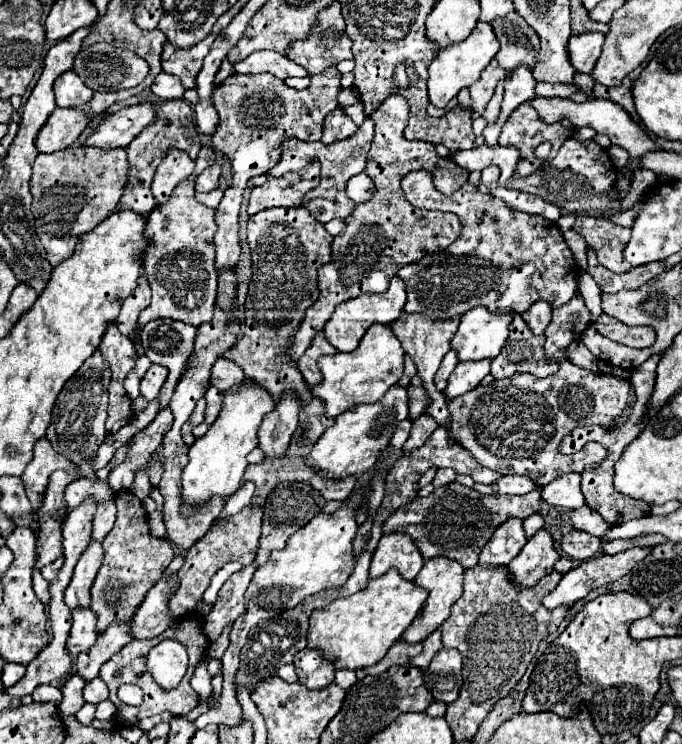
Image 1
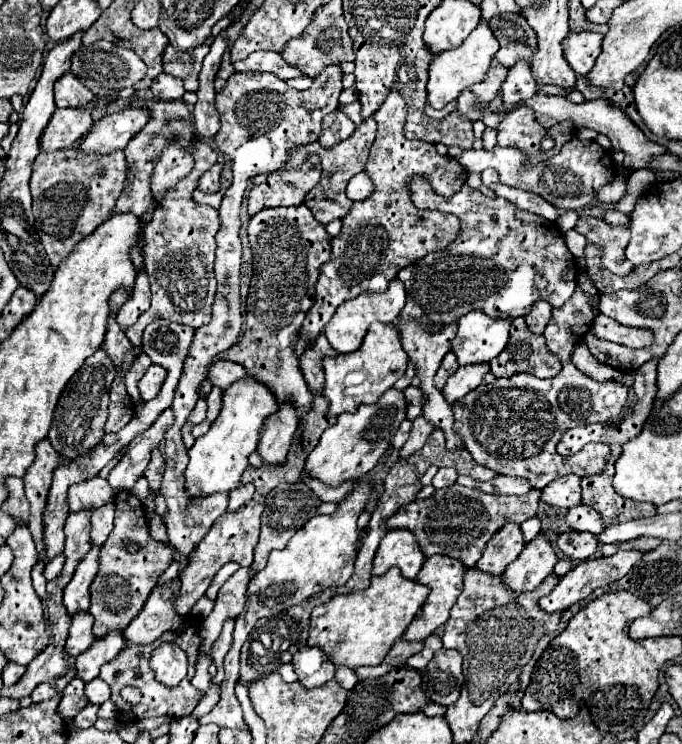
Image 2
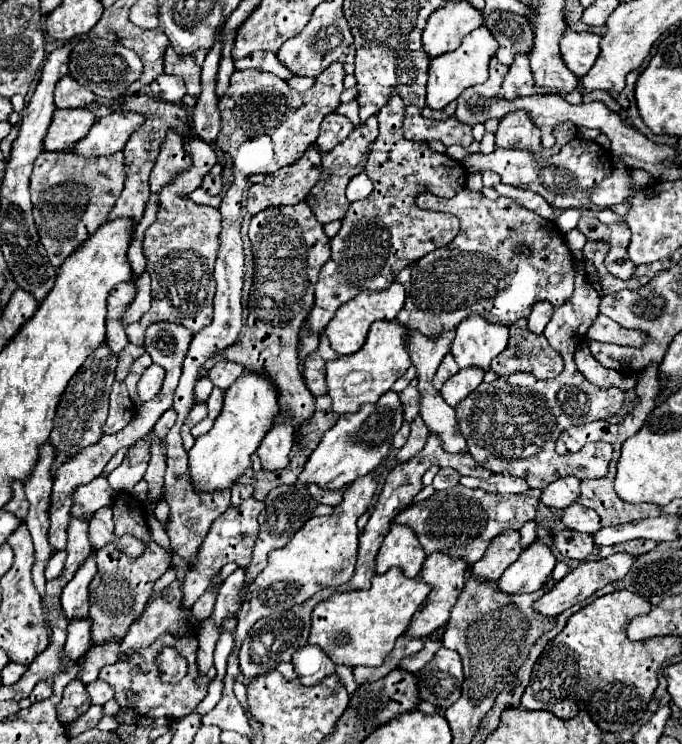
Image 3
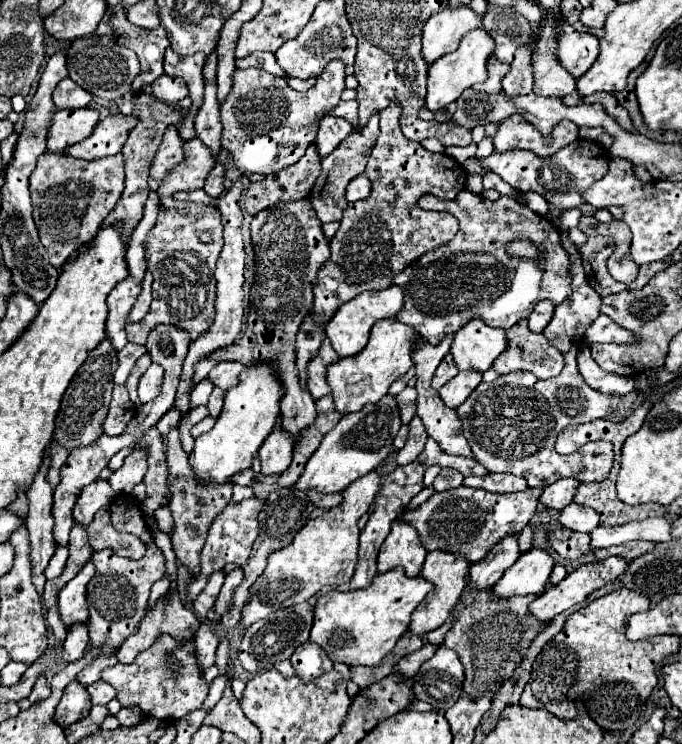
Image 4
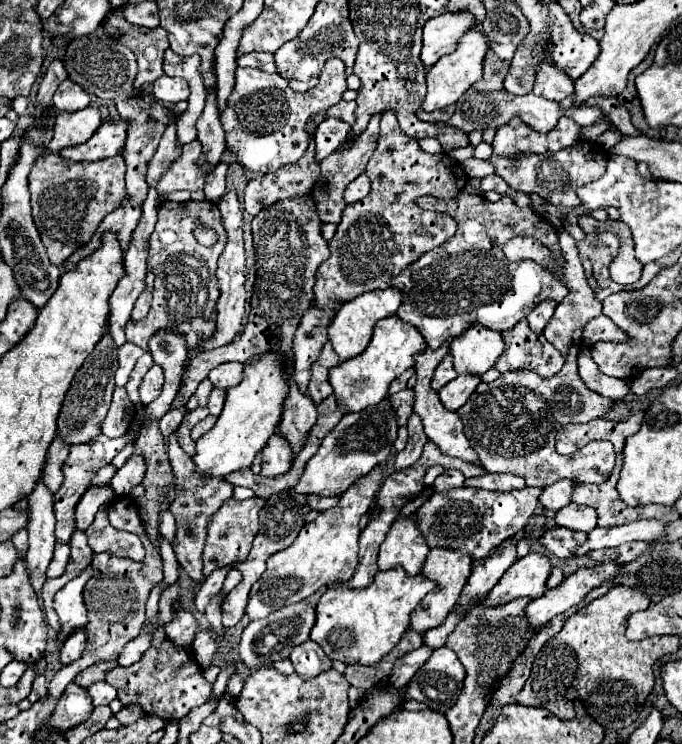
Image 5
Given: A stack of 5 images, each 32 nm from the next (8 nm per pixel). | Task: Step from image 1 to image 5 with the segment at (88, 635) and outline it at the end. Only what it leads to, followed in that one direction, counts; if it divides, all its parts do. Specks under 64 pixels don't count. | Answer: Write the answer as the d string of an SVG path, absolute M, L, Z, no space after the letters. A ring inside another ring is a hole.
M80 628L80 632L72 632L72 636L68 636L66 646L62 644L60 662L70 664L70 662L78 660L82 656L84 648L86 648L86 632L84 632L84 628Z

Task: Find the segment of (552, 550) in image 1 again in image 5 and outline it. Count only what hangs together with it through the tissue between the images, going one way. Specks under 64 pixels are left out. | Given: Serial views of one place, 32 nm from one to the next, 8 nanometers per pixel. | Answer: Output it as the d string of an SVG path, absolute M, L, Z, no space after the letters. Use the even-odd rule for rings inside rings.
M530 552L524 558L518 558L516 564L504 572L500 584L492 588L492 592L486 598L488 606L504 604L520 596L538 598L546 592L546 580L552 572L550 558L540 552Z

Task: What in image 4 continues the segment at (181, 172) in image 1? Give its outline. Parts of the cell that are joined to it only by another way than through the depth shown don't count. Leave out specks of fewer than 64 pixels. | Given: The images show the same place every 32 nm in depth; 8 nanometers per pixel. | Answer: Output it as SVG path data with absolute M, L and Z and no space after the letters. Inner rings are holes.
M168 128L168 132L164 134L164 140L154 156L152 168L150 168L150 176L148 176L148 186L150 190L158 190L164 176L168 176L168 172L172 172L172 168L176 168L176 164L180 164L180 160L184 160L184 150L182 150L182 140L176 128Z

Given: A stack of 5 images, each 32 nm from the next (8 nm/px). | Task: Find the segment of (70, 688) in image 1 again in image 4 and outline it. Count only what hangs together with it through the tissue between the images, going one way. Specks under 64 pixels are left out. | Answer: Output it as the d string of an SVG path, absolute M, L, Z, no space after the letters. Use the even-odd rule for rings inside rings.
M72 680L66 690L64 690L64 696L56 708L56 722L60 726L68 726L72 722L78 722L80 718L84 718L92 708L92 702L90 702L90 696L88 696L88 690Z

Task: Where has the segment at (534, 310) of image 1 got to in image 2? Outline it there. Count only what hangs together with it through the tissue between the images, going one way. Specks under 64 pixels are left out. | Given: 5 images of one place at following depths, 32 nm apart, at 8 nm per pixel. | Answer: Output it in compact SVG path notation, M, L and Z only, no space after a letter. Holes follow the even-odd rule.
M536 302L526 316L526 324L534 334L542 334L552 318L552 306L548 302Z

